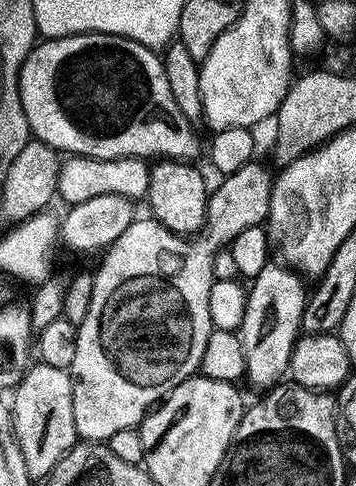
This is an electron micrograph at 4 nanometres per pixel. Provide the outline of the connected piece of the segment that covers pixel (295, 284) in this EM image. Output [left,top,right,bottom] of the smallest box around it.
[240,262,308,390]

